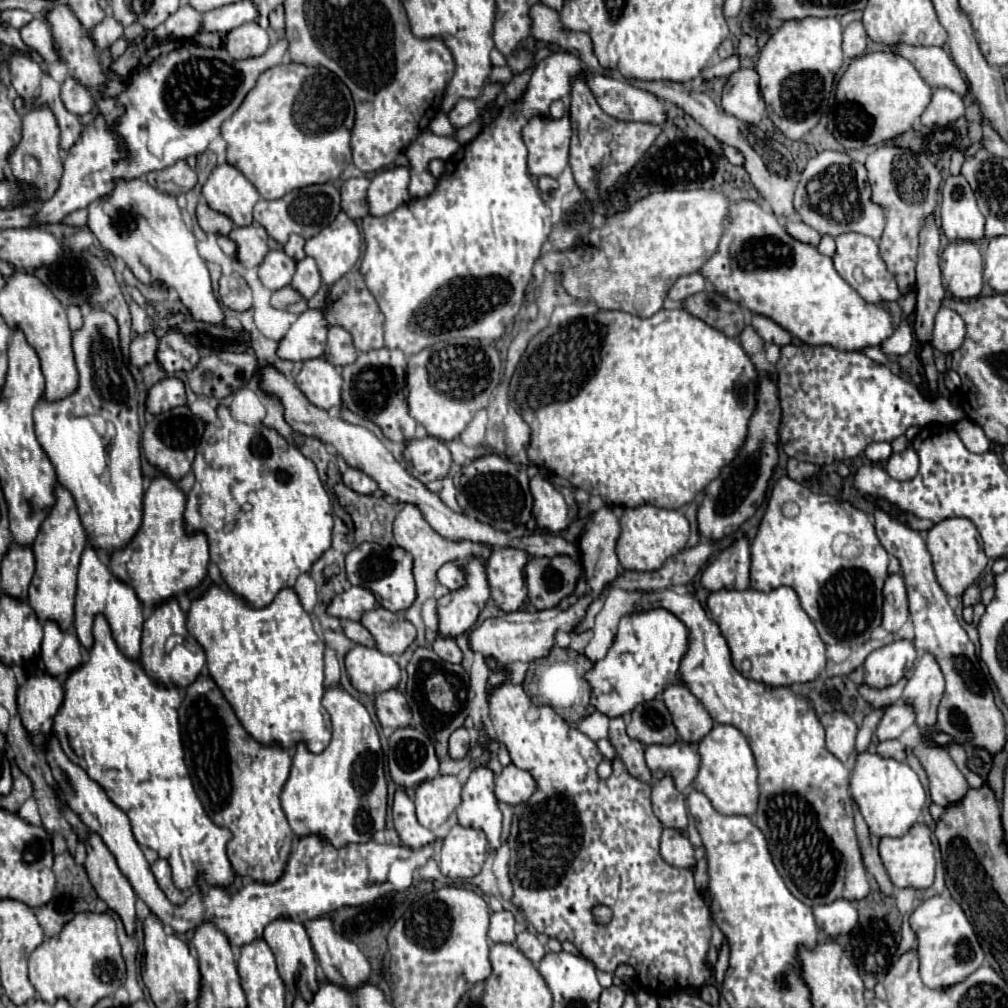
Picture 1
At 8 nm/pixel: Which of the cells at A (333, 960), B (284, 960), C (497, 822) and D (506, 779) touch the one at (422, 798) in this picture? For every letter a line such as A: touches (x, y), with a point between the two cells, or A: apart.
A: apart
B: apart
C: touches (460, 802)
D: apart

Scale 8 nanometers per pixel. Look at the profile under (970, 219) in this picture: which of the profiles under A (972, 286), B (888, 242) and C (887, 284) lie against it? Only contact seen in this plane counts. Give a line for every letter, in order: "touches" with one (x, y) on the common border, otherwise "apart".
A: touches (963, 240)
B: touches (938, 193)
C: apart

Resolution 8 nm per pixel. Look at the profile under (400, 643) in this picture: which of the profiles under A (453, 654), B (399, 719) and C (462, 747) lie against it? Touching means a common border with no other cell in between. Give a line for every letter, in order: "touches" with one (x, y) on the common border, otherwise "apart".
A: apart
B: apart
C: apart

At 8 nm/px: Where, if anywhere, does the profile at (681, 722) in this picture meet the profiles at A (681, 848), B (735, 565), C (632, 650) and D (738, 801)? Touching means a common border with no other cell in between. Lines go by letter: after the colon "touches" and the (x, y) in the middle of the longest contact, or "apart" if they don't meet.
A: apart
B: apart
C: touches (669, 684)
D: touches (706, 734)

